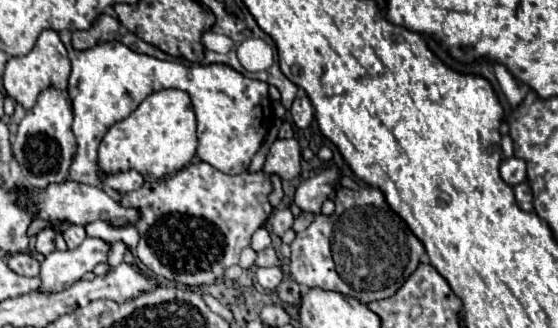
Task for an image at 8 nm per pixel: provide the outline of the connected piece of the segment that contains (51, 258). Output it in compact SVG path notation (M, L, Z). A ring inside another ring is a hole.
M86 238L74 250L54 250L40 266L42 292L60 292L78 282L100 262L106 262L110 244L100 238Z

